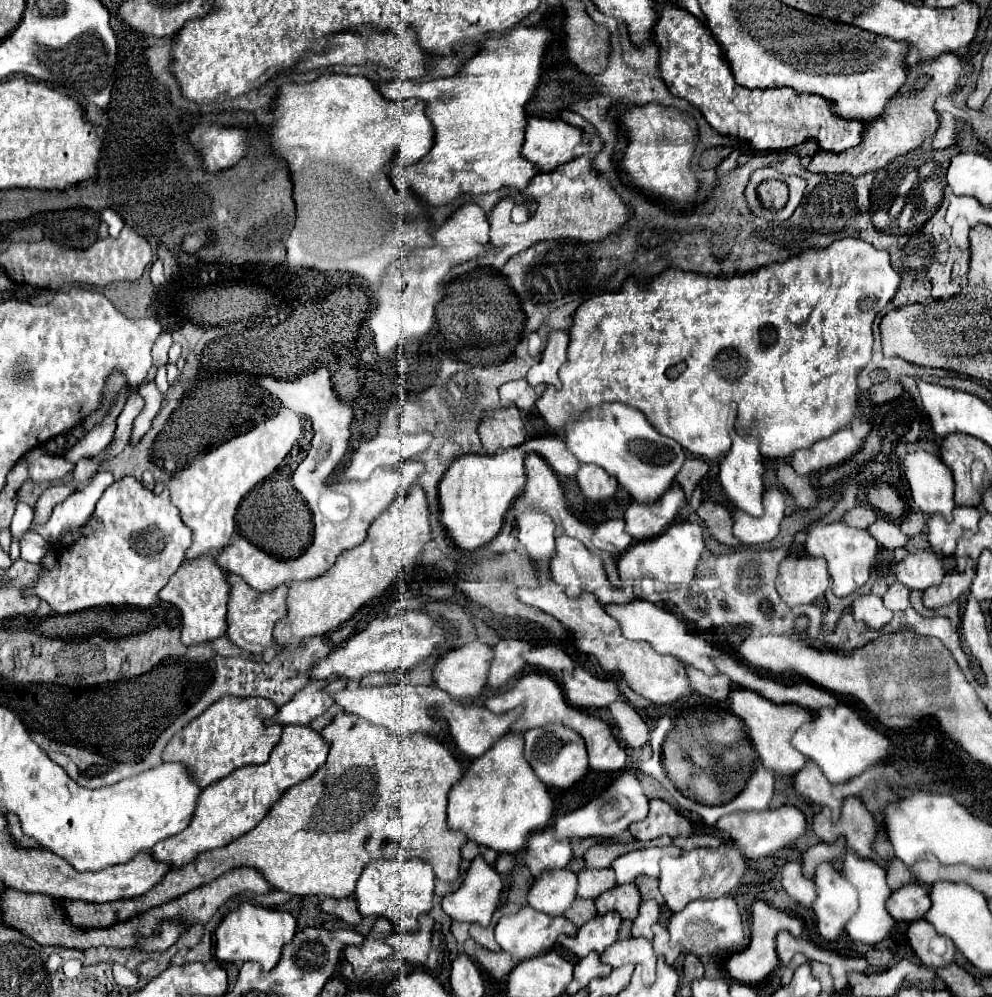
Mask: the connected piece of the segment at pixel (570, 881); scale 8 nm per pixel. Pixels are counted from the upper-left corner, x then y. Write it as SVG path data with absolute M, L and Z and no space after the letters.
M570 869L546 871L542 873L534 887L528 893L528 905L546 915L564 915L574 899L578 889L578 875Z

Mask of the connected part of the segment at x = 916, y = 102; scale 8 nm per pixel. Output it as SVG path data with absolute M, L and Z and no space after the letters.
M944 53L934 61L922 61L916 67L908 71L906 85L898 91L894 99L890 99L884 115L870 125L866 125L864 139L858 147L844 151L844 153L830 153L830 151L818 151L808 171L812 173L848 173L852 177L860 177L866 173L876 173L884 169L888 163L892 163L896 157L906 155L910 151L916 151L926 139L932 139L932 135L940 127L940 113L936 111L938 99L952 99L966 77L972 75L972 65L968 61L962 61L954 53Z

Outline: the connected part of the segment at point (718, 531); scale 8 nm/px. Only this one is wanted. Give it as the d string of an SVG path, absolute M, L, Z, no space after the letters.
M704 501L696 513L708 525L708 529L714 535L716 541L720 541L724 545L730 545L730 547L738 545L738 539L732 535L734 519L732 519L732 515L726 507L722 507L718 503L712 503L712 501Z

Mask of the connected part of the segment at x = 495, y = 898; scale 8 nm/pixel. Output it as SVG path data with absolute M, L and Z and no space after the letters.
M476 857L458 891L442 899L444 913L460 923L490 925L492 913L500 903L502 879L482 857Z

